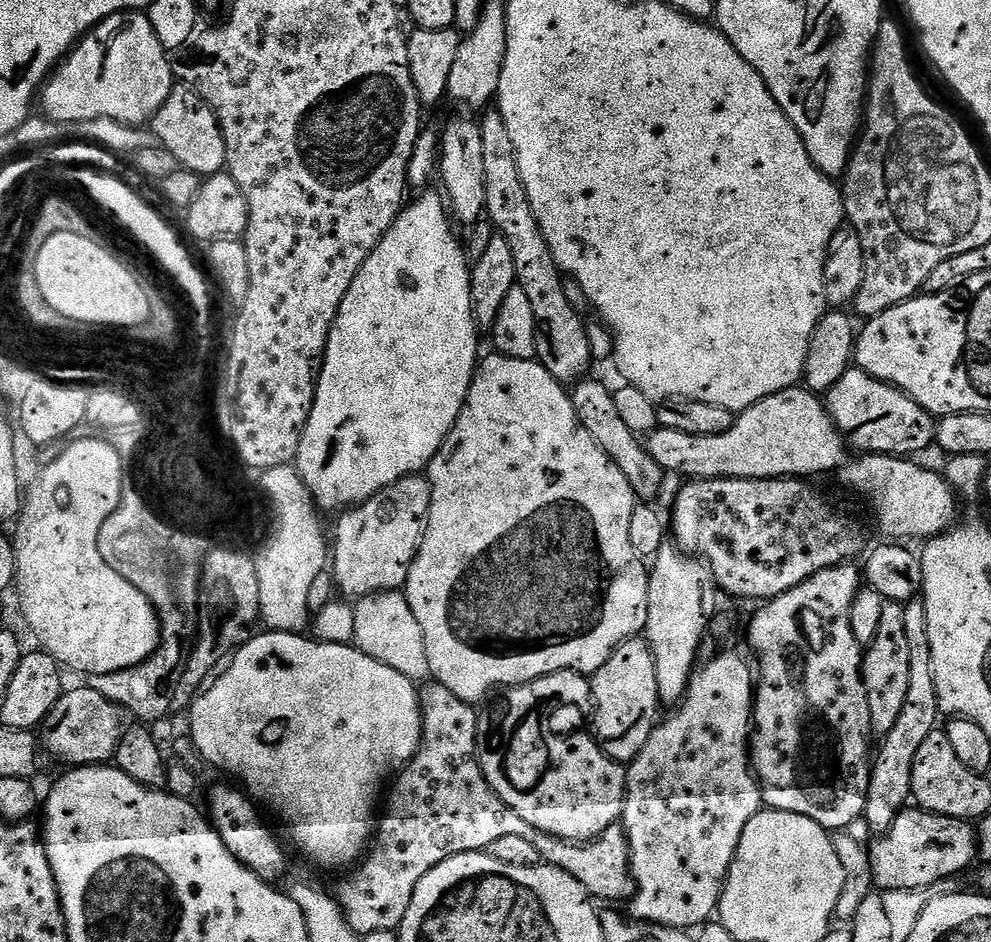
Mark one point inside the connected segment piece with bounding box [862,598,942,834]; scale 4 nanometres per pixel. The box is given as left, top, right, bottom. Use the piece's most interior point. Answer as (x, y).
(890, 792)

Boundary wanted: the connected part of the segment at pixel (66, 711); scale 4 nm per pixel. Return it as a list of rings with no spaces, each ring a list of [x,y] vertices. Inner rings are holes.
[[[87,686],[69,688],[58,698],[54,710],[44,720],[38,732],[38,740],[45,753],[68,764],[64,766],[87,766],[108,764],[115,757],[116,747],[126,731],[125,713],[120,705],[102,698],[98,690]]]

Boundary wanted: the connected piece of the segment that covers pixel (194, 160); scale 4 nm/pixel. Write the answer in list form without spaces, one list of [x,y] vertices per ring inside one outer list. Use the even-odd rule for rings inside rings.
[[[176,86],[166,102],[150,121],[150,131],[156,136],[156,143],[174,154],[179,167],[198,174],[201,178],[217,176],[226,168],[226,142],[214,110],[194,89]]]

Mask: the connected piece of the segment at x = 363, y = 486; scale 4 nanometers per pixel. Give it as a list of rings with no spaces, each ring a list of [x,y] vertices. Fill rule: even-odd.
[[[424,190],[419,193],[416,201],[401,208],[400,215],[386,230],[386,234],[374,246],[370,258],[362,262],[362,270],[350,282],[350,290],[346,290],[346,298],[342,298],[342,306],[336,315],[334,326],[330,330],[328,349],[324,351],[324,364],[320,368],[320,380],[316,383],[316,397],[314,406],[310,410],[310,418],[302,430],[302,442],[296,451],[294,465],[300,471],[301,478],[309,488],[309,494],[315,501],[317,509],[332,512],[335,508],[347,510],[353,506],[359,506],[365,500],[369,500],[374,494],[382,489],[389,488],[394,482],[398,482],[407,476],[423,473],[428,467],[442,442],[450,434],[462,406],[466,402],[466,394],[472,385],[472,376],[476,373],[476,366],[480,352],[480,340],[476,319],[470,306],[470,256],[464,253],[460,240],[456,237],[457,229],[450,219],[450,213],[446,207],[446,200],[439,191],[428,192]]]

